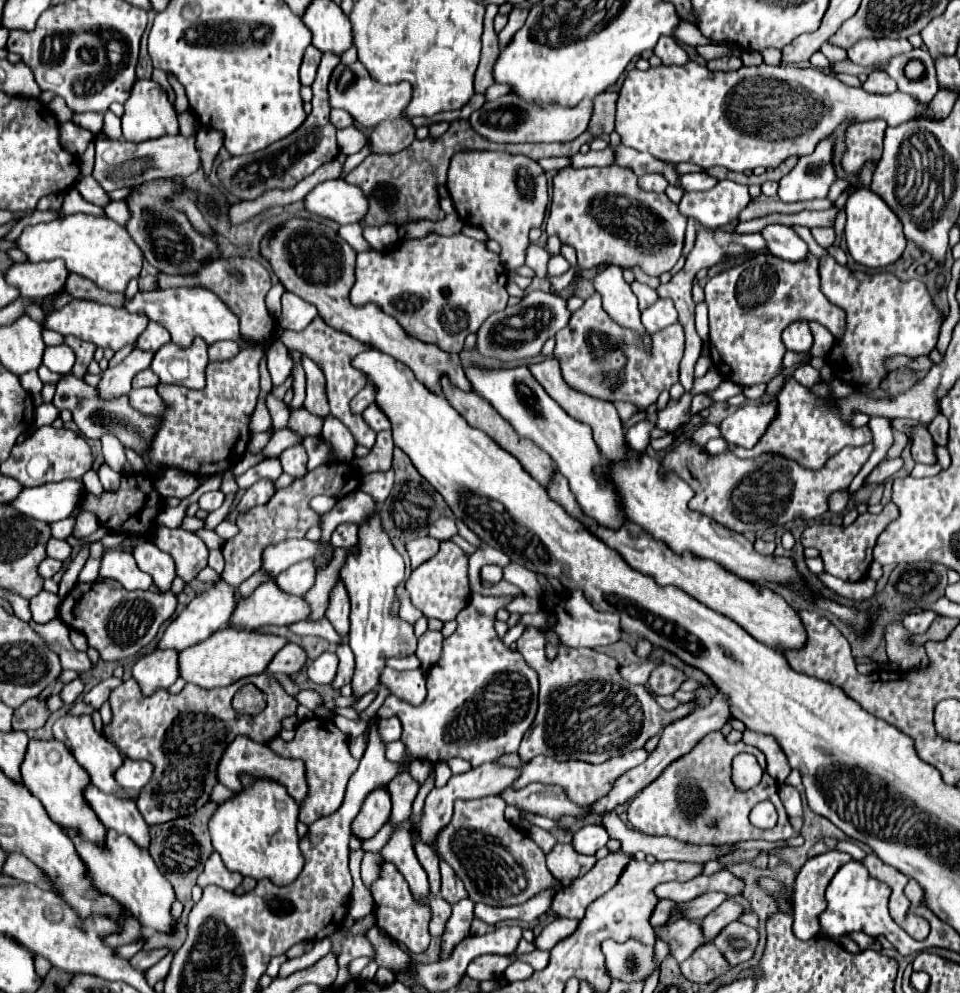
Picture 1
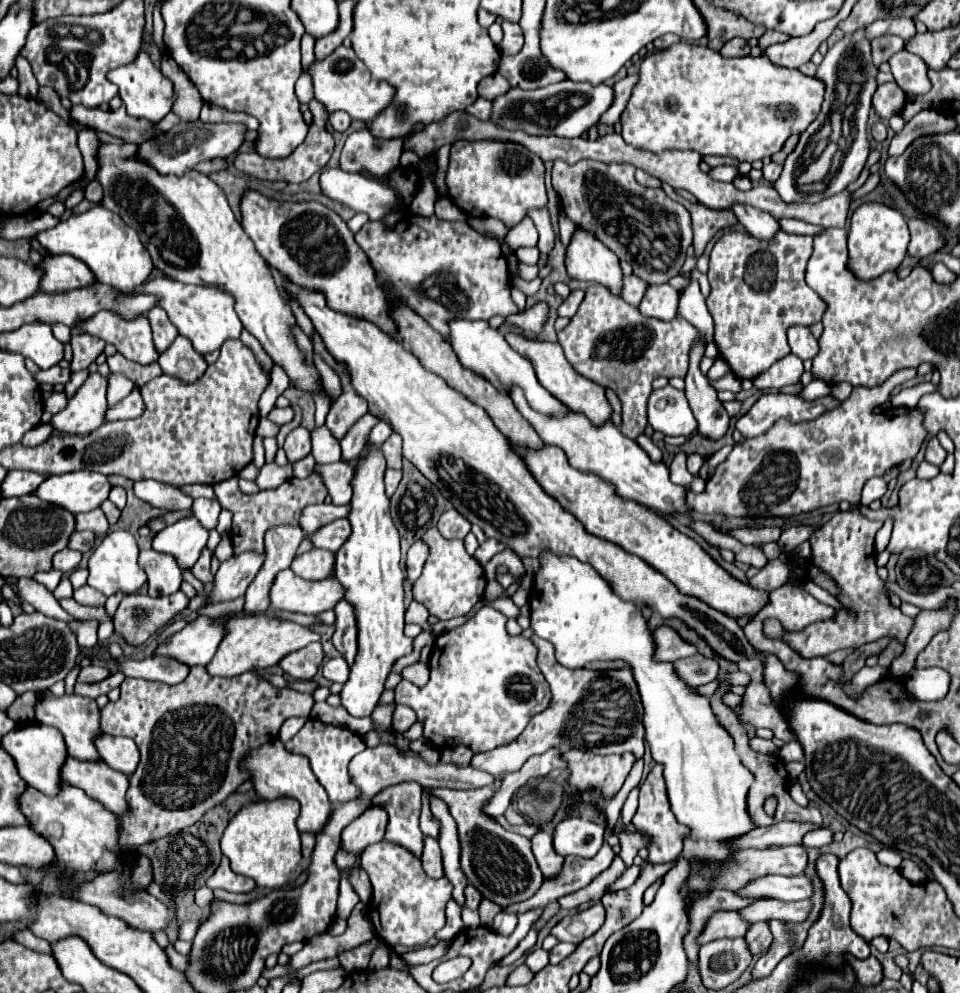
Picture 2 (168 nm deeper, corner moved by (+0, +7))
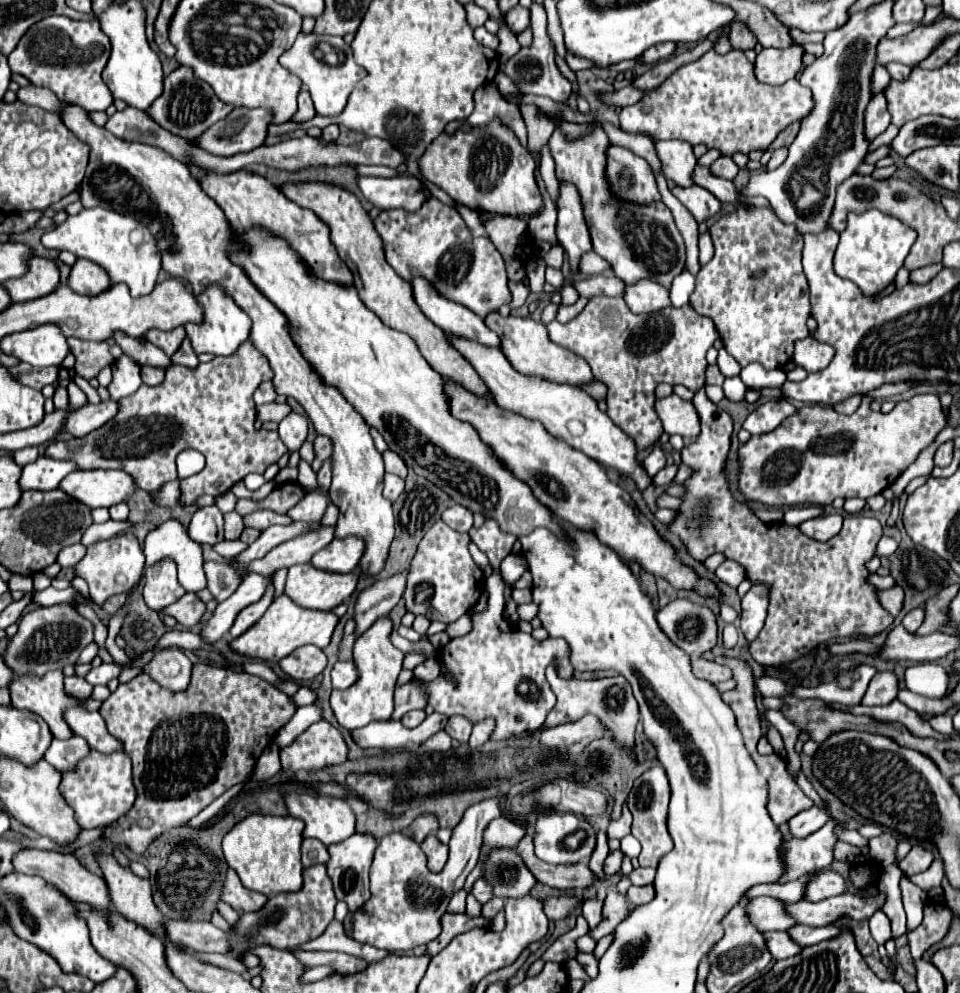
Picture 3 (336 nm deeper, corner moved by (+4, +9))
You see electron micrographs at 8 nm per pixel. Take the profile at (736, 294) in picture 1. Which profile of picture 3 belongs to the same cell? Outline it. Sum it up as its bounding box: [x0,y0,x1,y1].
[691,206,811,370]

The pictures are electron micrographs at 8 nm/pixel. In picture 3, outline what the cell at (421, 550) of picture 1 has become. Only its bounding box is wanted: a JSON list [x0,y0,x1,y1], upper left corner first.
[355,574,405,636]

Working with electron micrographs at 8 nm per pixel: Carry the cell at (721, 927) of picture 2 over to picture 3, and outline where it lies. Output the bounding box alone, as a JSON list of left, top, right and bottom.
[749,896,797,930]

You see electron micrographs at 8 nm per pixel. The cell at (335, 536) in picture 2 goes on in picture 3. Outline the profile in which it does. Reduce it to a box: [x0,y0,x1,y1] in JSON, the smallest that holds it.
[247,526,333,576]

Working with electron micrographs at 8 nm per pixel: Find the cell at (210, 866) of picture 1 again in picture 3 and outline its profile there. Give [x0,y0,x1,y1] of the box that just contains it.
[223,870,267,912]

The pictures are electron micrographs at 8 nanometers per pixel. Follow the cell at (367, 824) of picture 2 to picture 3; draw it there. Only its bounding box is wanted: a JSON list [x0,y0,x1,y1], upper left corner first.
[327,834,377,912]

